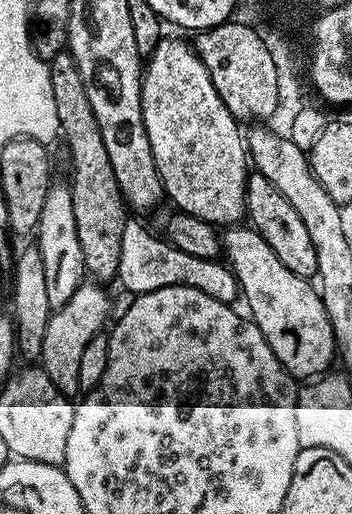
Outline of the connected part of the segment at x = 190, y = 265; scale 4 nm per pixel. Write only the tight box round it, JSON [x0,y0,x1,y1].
[116,220,242,303]

